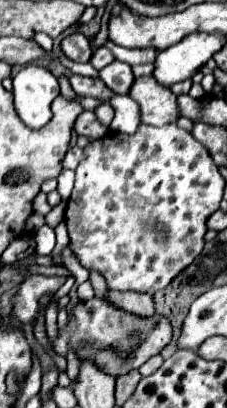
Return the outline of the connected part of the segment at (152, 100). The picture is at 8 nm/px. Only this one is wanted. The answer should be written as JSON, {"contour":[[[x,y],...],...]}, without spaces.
{"contour":[[[153,76],[137,78],[129,96],[141,106],[141,120],[145,124],[173,124],[179,118],[177,96]]]}

